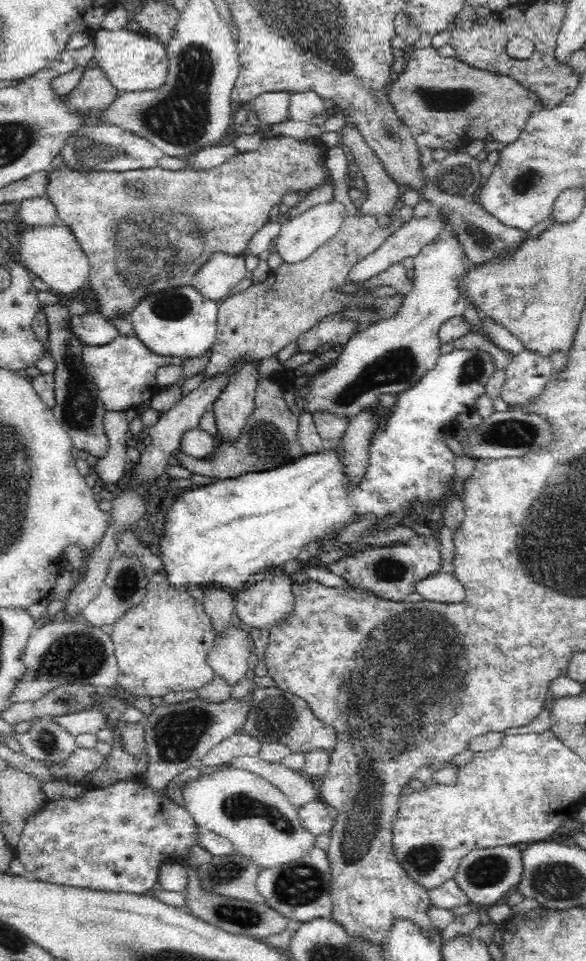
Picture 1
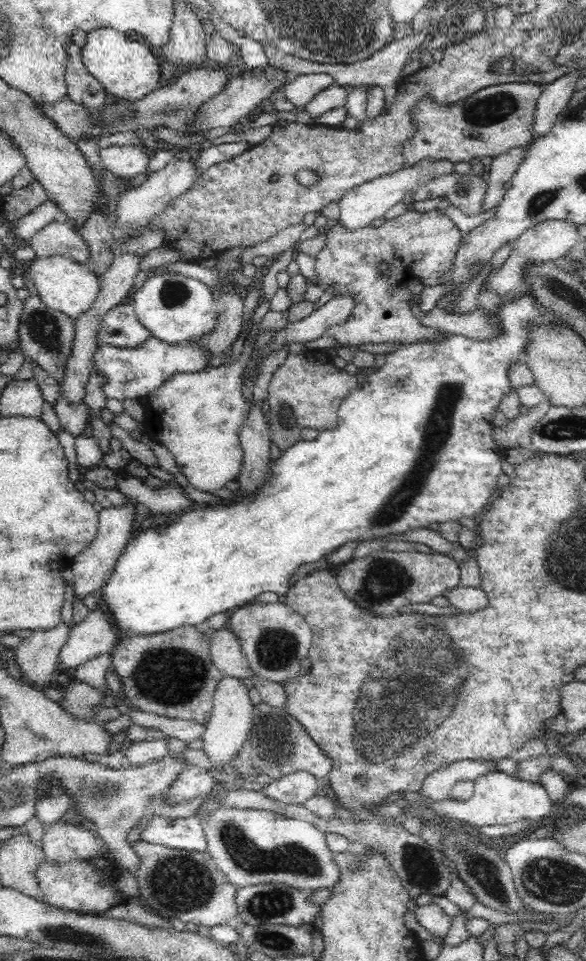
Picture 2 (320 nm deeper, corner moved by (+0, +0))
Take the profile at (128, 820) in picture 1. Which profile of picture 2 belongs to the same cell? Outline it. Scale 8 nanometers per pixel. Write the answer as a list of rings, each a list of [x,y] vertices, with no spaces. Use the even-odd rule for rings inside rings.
[[[46,860],[36,867],[35,877],[38,880],[39,889],[43,894],[43,901],[52,906],[62,907],[64,910],[85,910],[87,913],[103,913],[112,906],[123,903],[124,896],[108,884],[108,880],[100,880],[100,876],[94,872],[92,864],[82,861],[73,863],[48,863]]]

